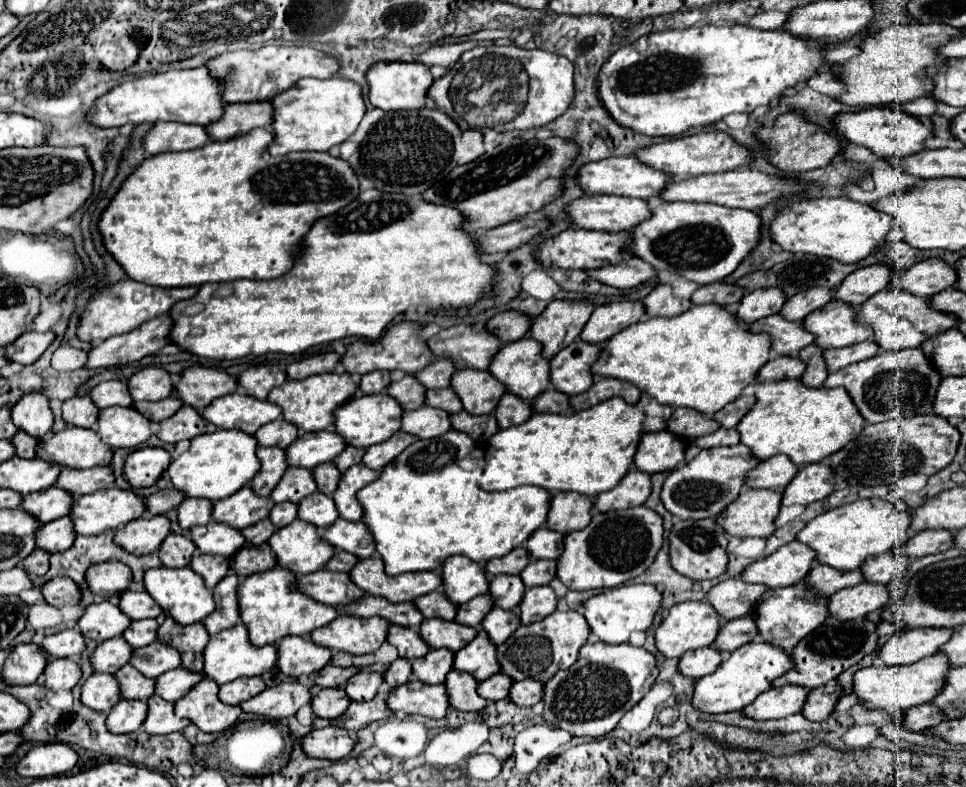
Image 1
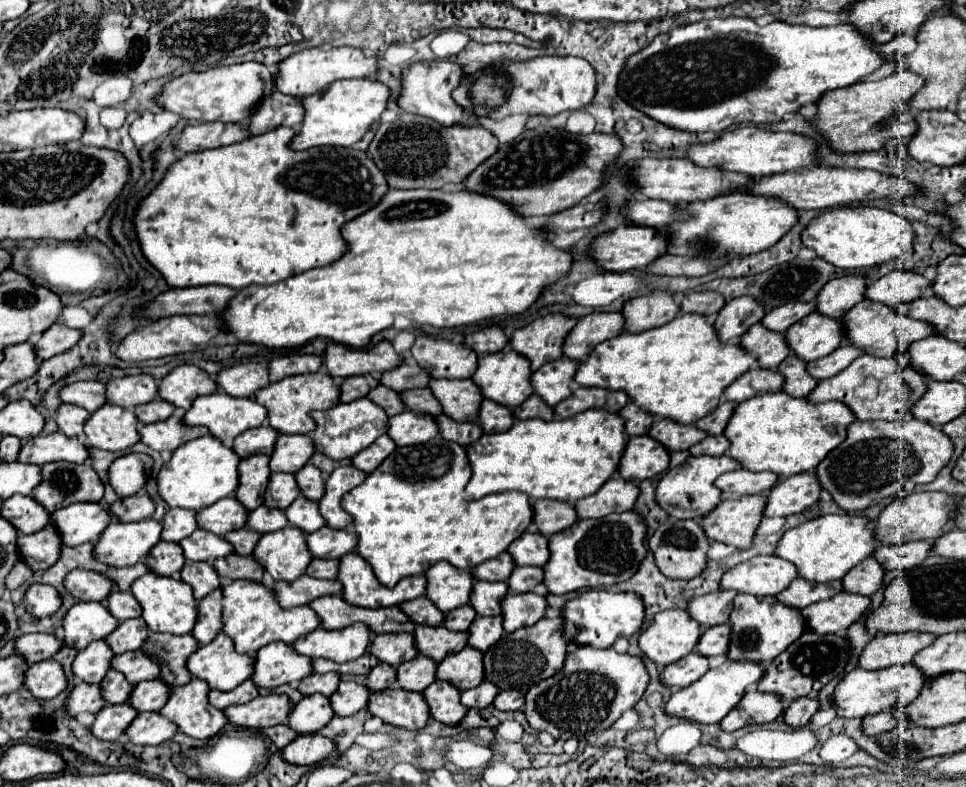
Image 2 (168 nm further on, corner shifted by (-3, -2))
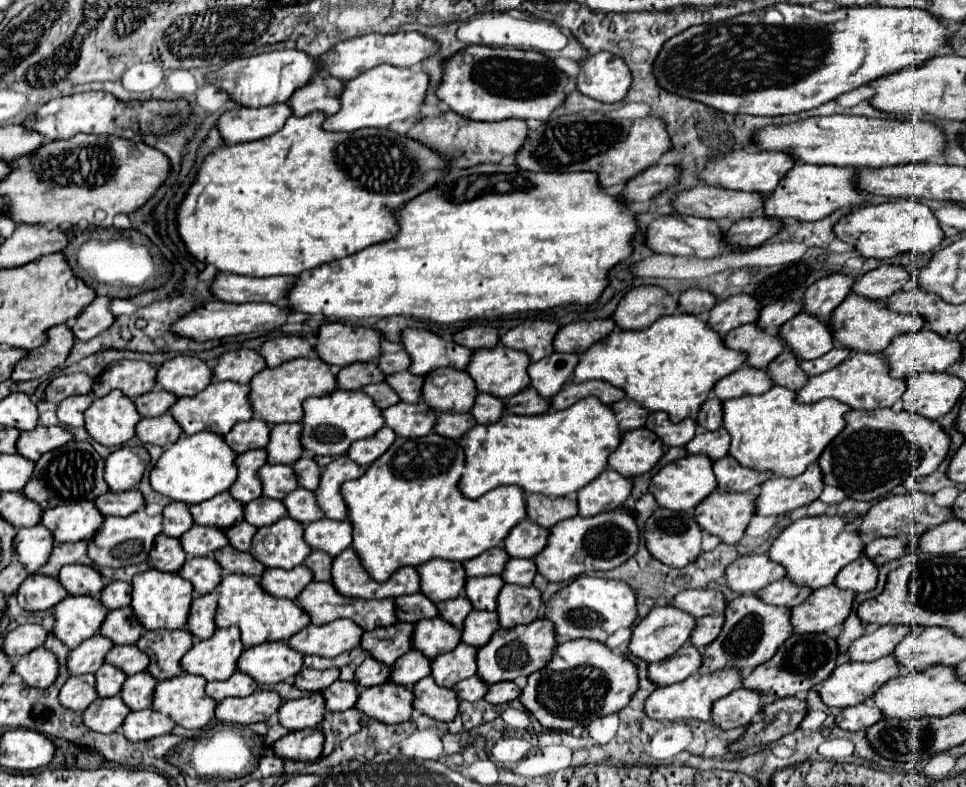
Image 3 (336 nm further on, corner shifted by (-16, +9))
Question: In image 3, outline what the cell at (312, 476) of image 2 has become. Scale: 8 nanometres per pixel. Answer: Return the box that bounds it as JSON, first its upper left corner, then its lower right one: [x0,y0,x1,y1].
[294,458,320,490]

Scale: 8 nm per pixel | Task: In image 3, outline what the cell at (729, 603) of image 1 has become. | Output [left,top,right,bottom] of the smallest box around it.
[674,590,728,618]

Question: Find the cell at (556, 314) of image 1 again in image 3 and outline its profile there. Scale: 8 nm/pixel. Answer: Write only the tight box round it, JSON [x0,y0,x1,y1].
[500,320,560,362]

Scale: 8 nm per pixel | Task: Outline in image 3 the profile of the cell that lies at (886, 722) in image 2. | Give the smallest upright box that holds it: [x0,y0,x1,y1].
[836,702,880,730]

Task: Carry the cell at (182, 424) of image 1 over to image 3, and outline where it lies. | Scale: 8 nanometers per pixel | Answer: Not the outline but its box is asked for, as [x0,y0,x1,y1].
[136,412,182,448]

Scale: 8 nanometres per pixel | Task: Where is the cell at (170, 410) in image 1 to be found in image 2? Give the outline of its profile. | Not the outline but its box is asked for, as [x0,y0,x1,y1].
[135,399,175,423]

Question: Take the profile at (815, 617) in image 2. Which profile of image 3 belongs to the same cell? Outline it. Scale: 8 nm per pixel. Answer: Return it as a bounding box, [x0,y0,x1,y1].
[792,584,856,632]

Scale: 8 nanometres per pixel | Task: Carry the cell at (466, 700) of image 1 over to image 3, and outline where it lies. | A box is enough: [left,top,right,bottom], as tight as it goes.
[414,676,460,722]

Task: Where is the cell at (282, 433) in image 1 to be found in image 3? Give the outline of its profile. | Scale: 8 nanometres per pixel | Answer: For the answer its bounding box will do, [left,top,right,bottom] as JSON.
[224,418,270,454]

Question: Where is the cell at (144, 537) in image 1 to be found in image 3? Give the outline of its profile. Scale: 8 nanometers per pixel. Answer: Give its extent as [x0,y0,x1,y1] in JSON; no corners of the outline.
[88,510,164,568]

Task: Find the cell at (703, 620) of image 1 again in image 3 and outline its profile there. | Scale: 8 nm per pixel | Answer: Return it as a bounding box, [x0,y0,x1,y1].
[630,604,694,662]

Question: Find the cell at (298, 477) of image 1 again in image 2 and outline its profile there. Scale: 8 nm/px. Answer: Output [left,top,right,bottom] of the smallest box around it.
[263,473,301,509]

